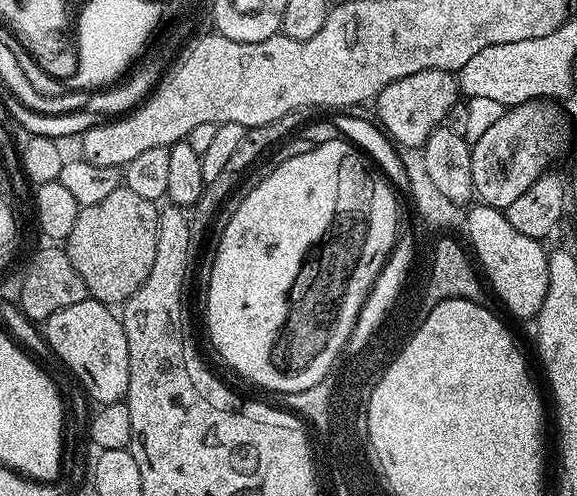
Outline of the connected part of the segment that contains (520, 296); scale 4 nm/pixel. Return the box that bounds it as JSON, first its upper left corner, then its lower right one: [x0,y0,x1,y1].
[464,202,548,321]

